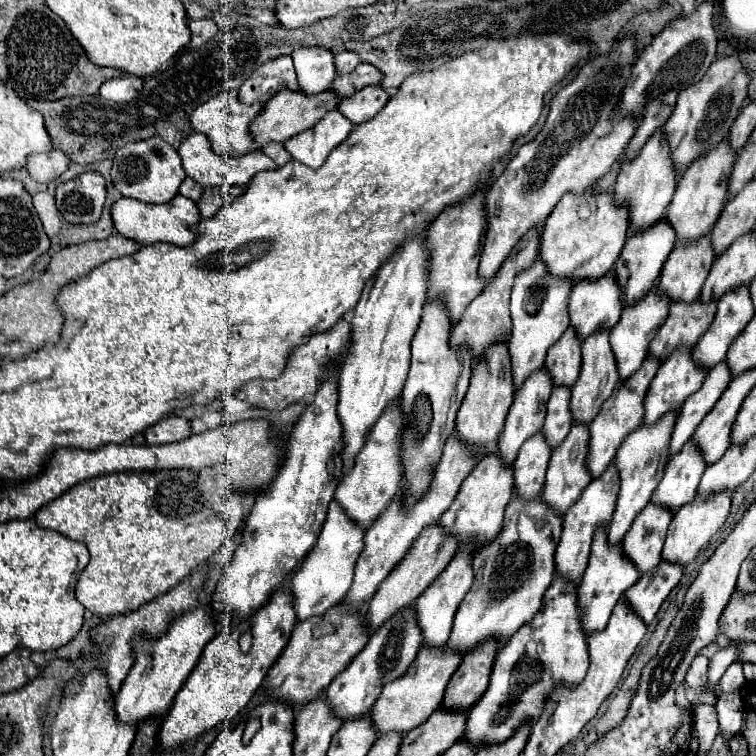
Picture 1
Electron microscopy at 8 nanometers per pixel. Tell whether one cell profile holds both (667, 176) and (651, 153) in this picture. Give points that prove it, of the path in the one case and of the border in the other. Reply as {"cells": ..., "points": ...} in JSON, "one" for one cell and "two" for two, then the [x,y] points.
{"cells":"one","points":[[654,169]]}

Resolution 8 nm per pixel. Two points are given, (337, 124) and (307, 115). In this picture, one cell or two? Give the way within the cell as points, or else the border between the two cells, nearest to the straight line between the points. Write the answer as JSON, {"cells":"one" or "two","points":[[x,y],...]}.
{"cells":"two","points":[[283,143],[296,136],[296,134],[314,127],[316,122],[319,122],[327,113],[330,113],[330,110],[336,109]]}

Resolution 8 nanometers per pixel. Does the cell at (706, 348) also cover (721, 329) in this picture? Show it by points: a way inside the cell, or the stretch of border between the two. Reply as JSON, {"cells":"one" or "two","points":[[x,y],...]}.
{"cells":"one","points":[[720,344]]}

